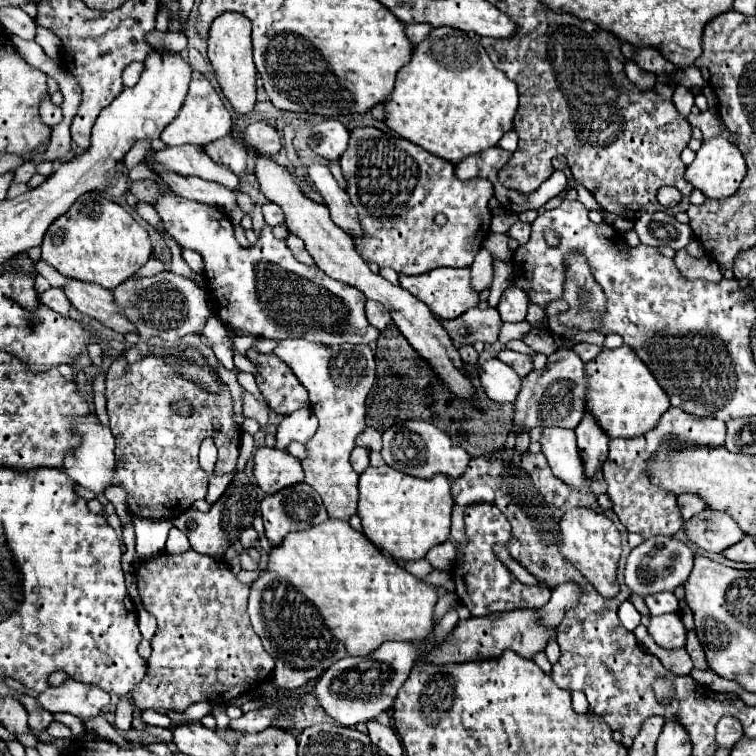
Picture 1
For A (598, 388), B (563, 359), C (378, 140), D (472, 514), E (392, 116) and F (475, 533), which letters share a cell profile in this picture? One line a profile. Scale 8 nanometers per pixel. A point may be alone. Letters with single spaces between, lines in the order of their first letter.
A
B
C
D F
E

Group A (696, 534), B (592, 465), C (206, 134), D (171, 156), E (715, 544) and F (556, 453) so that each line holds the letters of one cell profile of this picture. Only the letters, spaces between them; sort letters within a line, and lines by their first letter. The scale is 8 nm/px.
A E
B
C
D
F

